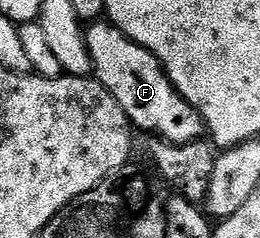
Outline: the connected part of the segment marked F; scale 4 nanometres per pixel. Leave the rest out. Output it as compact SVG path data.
M99 19L87 24L85 31L88 55L92 55L94 64L93 76L108 90L112 99L116 99L116 103L124 107L124 115L135 130L143 129L146 135L161 137L164 141L174 143L190 143L203 136L204 126L201 115L192 107L192 103L188 103L188 99L180 95L180 91L176 91L176 87L170 82L165 69L162 68L162 64L156 59L156 55L152 55L144 47L128 39L128 35L121 33L117 27L110 24L109 20Z

